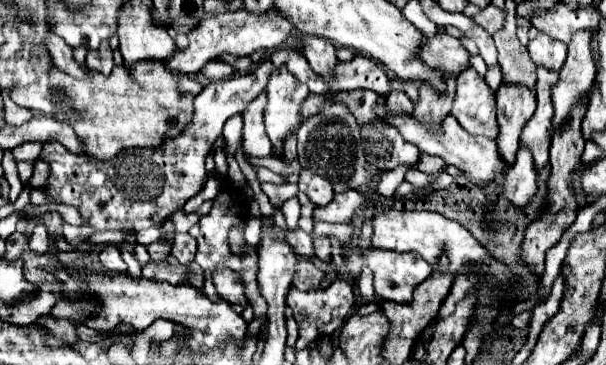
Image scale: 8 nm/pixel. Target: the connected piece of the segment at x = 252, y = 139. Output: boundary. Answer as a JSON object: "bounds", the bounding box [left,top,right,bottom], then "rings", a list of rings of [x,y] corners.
{"bounds":[243,92,271,156],"rings":[[[267,92],[259,94],[255,102],[247,106],[243,112],[243,150],[247,156],[271,156],[271,140],[267,138],[263,124],[263,106],[267,104]]]}

